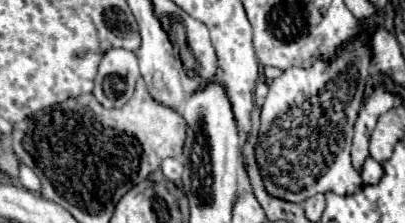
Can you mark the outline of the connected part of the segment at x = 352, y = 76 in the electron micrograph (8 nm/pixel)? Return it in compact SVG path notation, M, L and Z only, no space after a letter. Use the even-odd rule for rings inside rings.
M359 35L343 49L339 49L333 61L319 59L309 69L293 67L283 71L281 77L273 79L261 109L259 143L255 147L265 189L273 197L293 201L293 203L303 203L305 199L323 191L349 195L361 189L363 181L361 181L361 175L351 165L349 151L351 151L351 139L353 139L353 123L357 119L357 111L361 107L363 93L367 87L369 63L371 63L371 49L367 47L367 35Z

